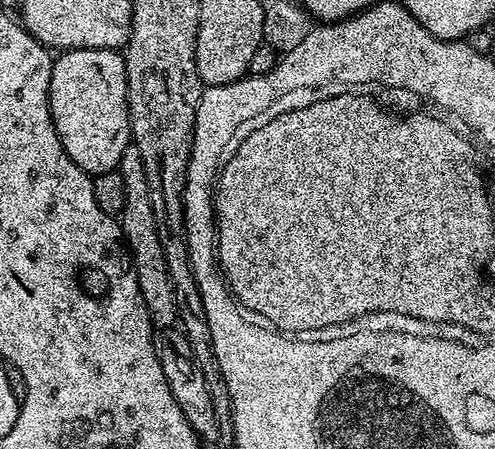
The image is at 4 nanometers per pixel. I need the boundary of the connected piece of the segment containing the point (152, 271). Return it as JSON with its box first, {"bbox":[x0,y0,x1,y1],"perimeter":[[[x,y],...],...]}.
{"bbox":[118,142,177,329],"perimeter":[[[129,142],[120,158],[118,168],[122,181],[126,181],[126,205],[118,222],[122,228],[124,241],[128,245],[128,254],[132,257],[132,267],[136,271],[136,280],[142,289],[142,297],[152,318],[153,328],[168,329],[177,322],[177,304],[168,276],[162,244],[158,239],[154,213],[151,211],[147,195],[147,181],[143,173],[142,153],[138,153],[135,143]]]}

